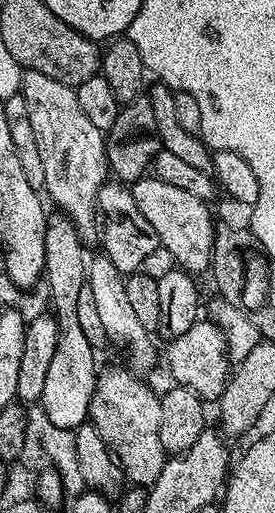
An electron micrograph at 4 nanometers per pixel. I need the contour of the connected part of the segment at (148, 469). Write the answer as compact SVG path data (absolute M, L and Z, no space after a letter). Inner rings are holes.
M107 366L98 371L95 376L95 391L91 401L90 417L95 418L120 418L119 431L113 438L113 453L128 483L144 488L150 488L159 478L165 461L163 445L161 444L161 404L159 403L160 395L154 394L145 383L142 377L136 376L130 369L122 370L119 366Z

